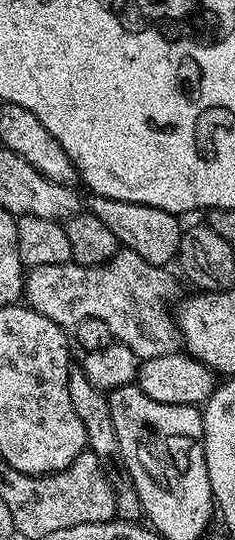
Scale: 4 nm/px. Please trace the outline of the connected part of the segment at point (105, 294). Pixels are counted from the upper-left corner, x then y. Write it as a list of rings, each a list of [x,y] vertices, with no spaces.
[[[121,247],[102,264],[80,265],[69,262],[58,266],[33,268],[27,273],[22,296],[27,307],[50,318],[65,330],[75,329],[76,324],[82,322],[82,318],[102,318],[102,322],[106,322],[110,330],[113,341],[125,344],[136,355],[137,361],[143,362],[175,352],[182,344],[170,308],[168,312],[168,300],[176,296],[176,280],[168,271],[167,267],[146,262],[146,258],[134,254],[134,250]]]

